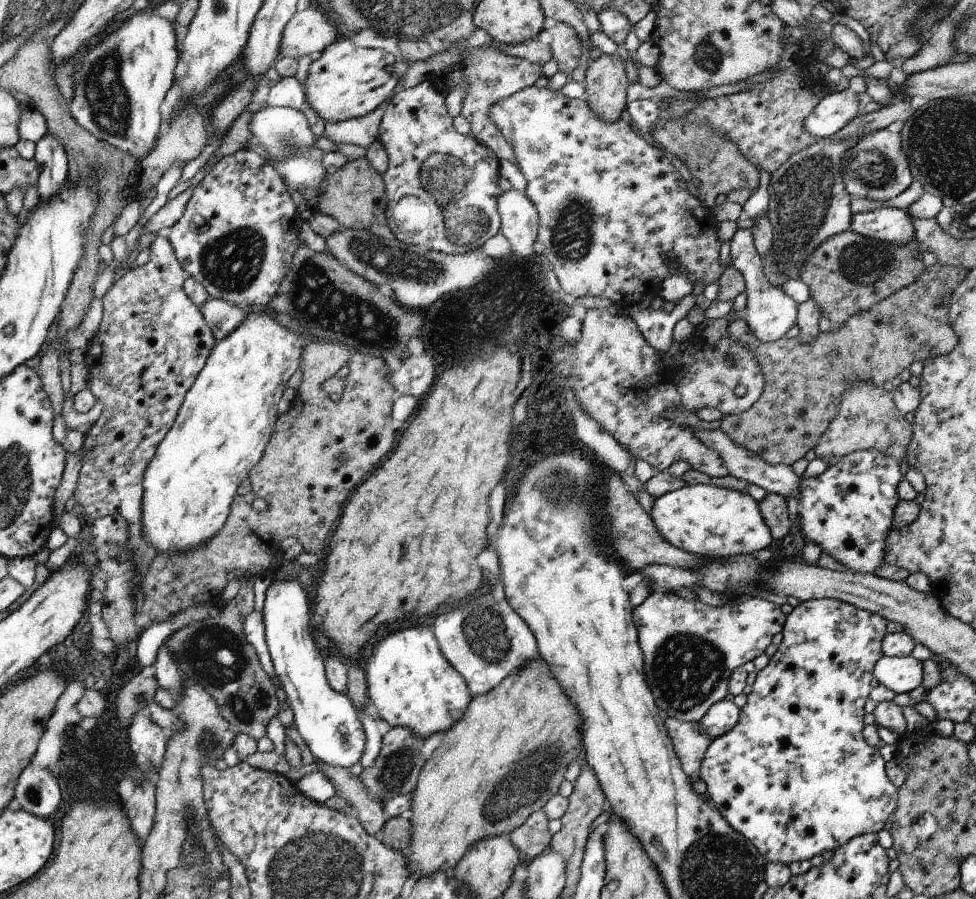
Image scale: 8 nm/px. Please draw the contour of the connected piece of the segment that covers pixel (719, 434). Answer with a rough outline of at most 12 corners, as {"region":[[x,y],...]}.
{"region":[[721,429],[692,430],[730,475],[799,499],[801,477],[738,446]]}

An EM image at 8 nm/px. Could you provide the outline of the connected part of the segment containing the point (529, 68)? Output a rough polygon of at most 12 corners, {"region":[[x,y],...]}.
{"region":[[494,41],[452,46],[466,58],[438,72],[467,84],[461,114],[498,158],[517,155],[491,107],[536,84],[542,66]]}

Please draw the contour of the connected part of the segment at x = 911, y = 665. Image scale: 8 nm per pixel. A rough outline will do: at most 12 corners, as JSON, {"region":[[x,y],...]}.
{"region":[[883,654],[873,676],[896,694],[923,683],[923,662]]}

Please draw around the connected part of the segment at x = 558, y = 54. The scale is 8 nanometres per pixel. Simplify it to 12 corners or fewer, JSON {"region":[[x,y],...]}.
{"region":[[550,22],[551,51],[558,70],[578,68],[582,43],[568,23]]}

